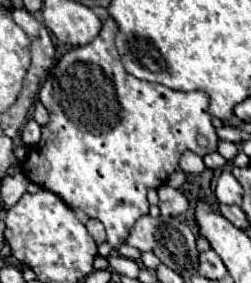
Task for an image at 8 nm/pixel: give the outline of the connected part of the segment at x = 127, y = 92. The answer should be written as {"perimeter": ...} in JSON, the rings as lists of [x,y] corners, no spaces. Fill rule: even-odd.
{"perimeter":[[[107,17],[101,33],[87,45],[73,47],[49,73],[39,91],[39,101],[49,111],[49,123],[41,127],[41,141],[29,149],[23,163],[23,175],[35,185],[61,197],[71,209],[81,209],[89,217],[99,219],[107,229],[107,241],[117,249],[133,223],[149,213],[147,191],[165,185],[167,175],[179,171],[179,157],[185,149],[205,155],[217,149],[217,131],[209,115],[209,95],[205,91],[173,91],[161,83],[141,83],[129,75],[121,63],[115,47],[117,23]],[[197,137],[205,137],[207,145],[201,147]]]}

